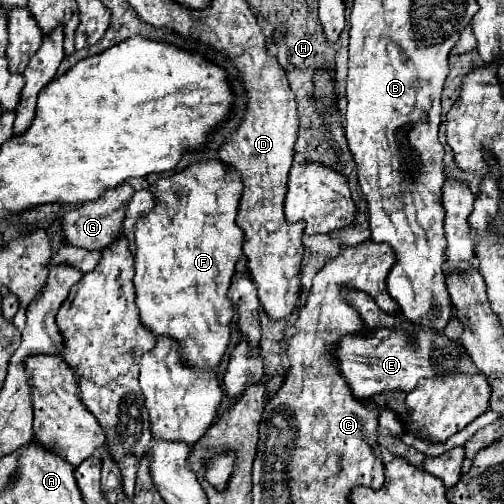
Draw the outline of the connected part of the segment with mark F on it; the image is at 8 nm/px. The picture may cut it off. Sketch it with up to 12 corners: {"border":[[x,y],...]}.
{"border":[[242,178],[158,180],[136,222],[140,322],[216,372],[242,256]]}

